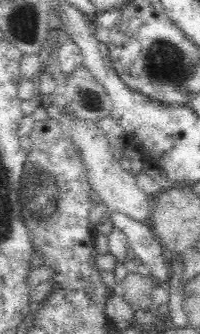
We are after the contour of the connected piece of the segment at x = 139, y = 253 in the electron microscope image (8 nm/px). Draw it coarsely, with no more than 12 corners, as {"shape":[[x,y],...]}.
{"shape":[[105,212],[129,239],[132,257],[157,283],[169,281],[165,248],[149,223]]}

